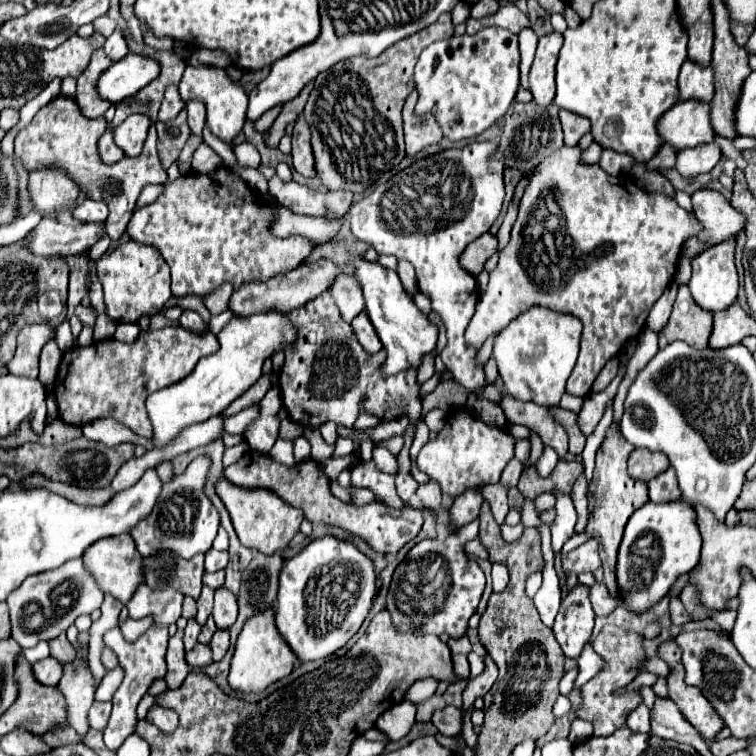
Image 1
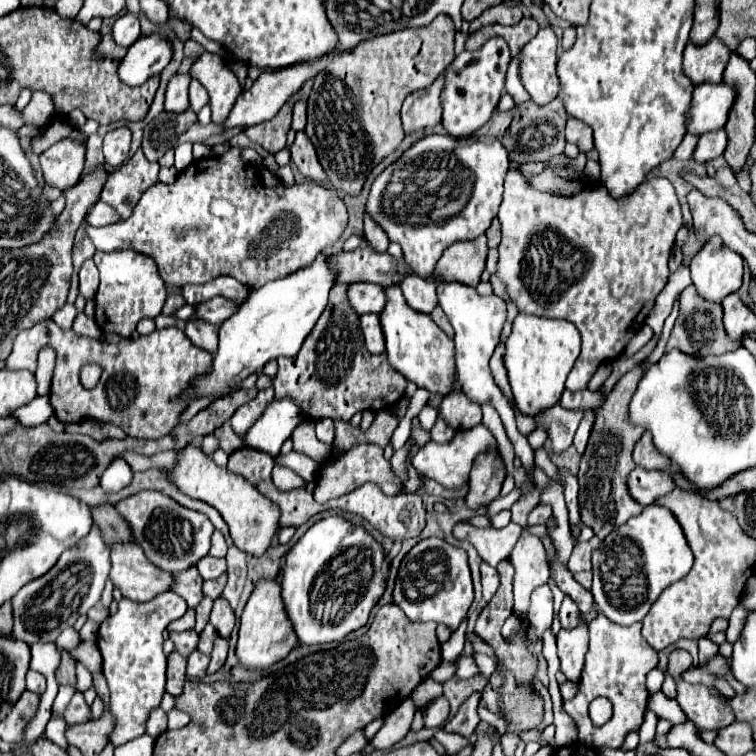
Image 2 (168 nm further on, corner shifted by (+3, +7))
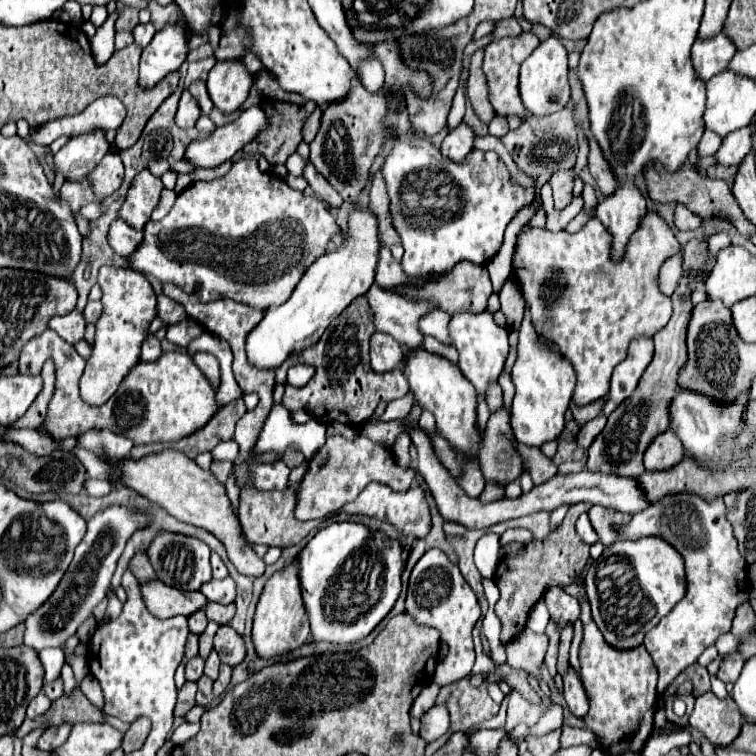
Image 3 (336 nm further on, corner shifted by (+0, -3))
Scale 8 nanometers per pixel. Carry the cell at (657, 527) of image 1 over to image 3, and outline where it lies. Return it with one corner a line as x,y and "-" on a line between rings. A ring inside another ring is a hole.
640,538
640,540
616,540
612,546
604,548
602,556
594,560
584,578
588,600
592,606
592,618
598,624
604,640
614,648
634,648
644,640
644,634
652,630
686,594
686,570
680,552
664,542
662,538

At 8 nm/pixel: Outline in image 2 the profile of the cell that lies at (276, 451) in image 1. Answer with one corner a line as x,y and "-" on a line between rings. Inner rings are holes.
275,464
275,468
273,468
273,482
281,490
295,490
295,488
307,486
307,482
301,476
297,476
293,470
279,466
279,464

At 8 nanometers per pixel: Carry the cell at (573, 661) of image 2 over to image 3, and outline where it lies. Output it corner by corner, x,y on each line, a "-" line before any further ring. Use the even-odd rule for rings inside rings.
568,666
568,672
564,674
564,698
566,698
566,706
574,716
584,716
588,712
588,698
584,692
584,684
580,680
580,676
576,674
576,670
572,666

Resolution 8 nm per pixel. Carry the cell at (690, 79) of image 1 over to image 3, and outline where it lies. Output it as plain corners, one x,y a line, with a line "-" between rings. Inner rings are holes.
720,32
710,40
696,40
692,46
692,64
700,80
708,82
712,76
728,70
728,62
736,54
736,46

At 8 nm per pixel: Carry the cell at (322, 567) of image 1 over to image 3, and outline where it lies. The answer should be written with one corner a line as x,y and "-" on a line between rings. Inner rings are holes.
336,522
322,528
300,552
300,586
304,610
310,620
312,642
332,642
332,644
352,644
364,640
392,610
400,594
402,576
402,546
398,540
390,540
382,532
370,534
370,530
356,522

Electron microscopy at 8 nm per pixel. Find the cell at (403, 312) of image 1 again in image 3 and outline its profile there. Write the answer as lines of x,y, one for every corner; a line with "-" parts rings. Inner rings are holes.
420,346
404,350
402,372
416,402
434,414
436,430
450,442
450,446
460,454
474,454
476,444
480,442
480,432
476,428
476,390
472,390
472,384
460,374
458,366

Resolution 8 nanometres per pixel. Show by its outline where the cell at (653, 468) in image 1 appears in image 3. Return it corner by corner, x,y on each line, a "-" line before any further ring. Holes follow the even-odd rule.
672,430
656,436
644,452
646,470
670,470
684,458
684,448

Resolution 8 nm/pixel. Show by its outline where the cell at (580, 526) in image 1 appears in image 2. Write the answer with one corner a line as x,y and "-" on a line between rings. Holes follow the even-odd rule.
565,596
563,604
561,604
559,620
561,620
561,628
565,628
565,630
577,628
581,622
581,614
577,610
577,604
573,604
573,600
569,600
569,596

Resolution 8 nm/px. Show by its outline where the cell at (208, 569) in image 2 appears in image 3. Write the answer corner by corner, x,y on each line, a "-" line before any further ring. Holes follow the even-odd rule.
230,576
222,578
222,580
212,580
212,582
206,582
200,592
208,598
208,600
214,600
214,602
220,602
220,604
228,604
234,600
236,596
236,586
234,586
234,580

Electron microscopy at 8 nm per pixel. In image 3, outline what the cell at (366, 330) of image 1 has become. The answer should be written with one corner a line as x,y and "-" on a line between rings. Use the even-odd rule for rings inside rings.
374,332
370,340
370,364
374,372
388,372
402,360
402,346
388,334

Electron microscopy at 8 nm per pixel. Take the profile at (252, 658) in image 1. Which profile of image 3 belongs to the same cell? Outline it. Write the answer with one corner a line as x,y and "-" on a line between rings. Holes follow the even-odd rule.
290,564
278,574
274,574
256,604
256,614
254,614
254,628
252,628
252,642
256,648
256,654
262,660
270,660
274,656
284,656
292,652
292,648
300,648
302,644
308,642
308,616
304,612
304,604
300,598
300,580
298,580
298,566

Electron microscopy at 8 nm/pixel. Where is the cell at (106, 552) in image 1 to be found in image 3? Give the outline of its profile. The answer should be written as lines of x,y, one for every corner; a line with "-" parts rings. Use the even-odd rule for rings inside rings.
160,580
140,582
140,594
148,606
148,612
152,612
156,618
170,618
178,614
190,616
208,602
202,592
182,592
166,586

